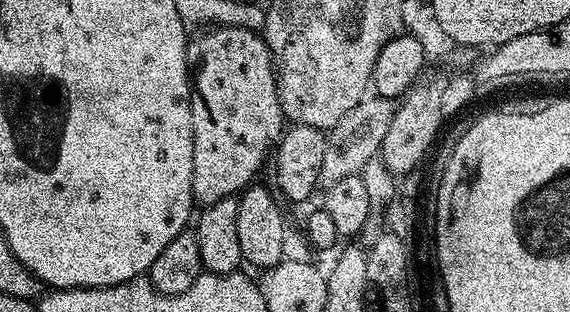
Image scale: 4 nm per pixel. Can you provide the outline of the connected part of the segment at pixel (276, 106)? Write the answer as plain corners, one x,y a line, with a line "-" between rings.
214,25
203,30
204,33
200,38
193,40
190,45
190,61
194,66
194,72
190,77
190,84
192,87
192,118
194,119
194,179
192,180
192,199
193,202
197,206
205,207
207,205
212,205
218,203
220,199
226,199
227,197
235,197
241,191
248,188
249,185
253,184
257,180
256,172
259,171
260,168
264,165
264,160
269,160
270,150
279,142
282,134
286,129
286,118
284,116
284,112
282,111
282,107
280,106
280,89
276,86
276,70
274,68
274,62
272,60
272,52
268,50
268,44
264,41
263,36
257,30
254,29
243,29
241,25

